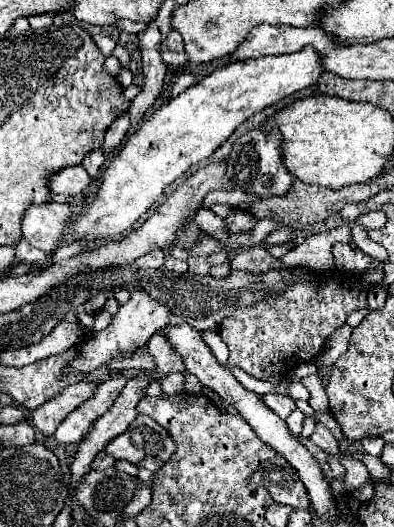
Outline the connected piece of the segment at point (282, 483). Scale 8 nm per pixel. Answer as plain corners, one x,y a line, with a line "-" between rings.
279,457
279,469
275,469
275,471
257,469
253,473
251,481
257,485
263,485
271,493
275,503
291,505
295,509
311,507
305,485
301,483
301,479
297,477
297,471
289,465
289,461
285,457

